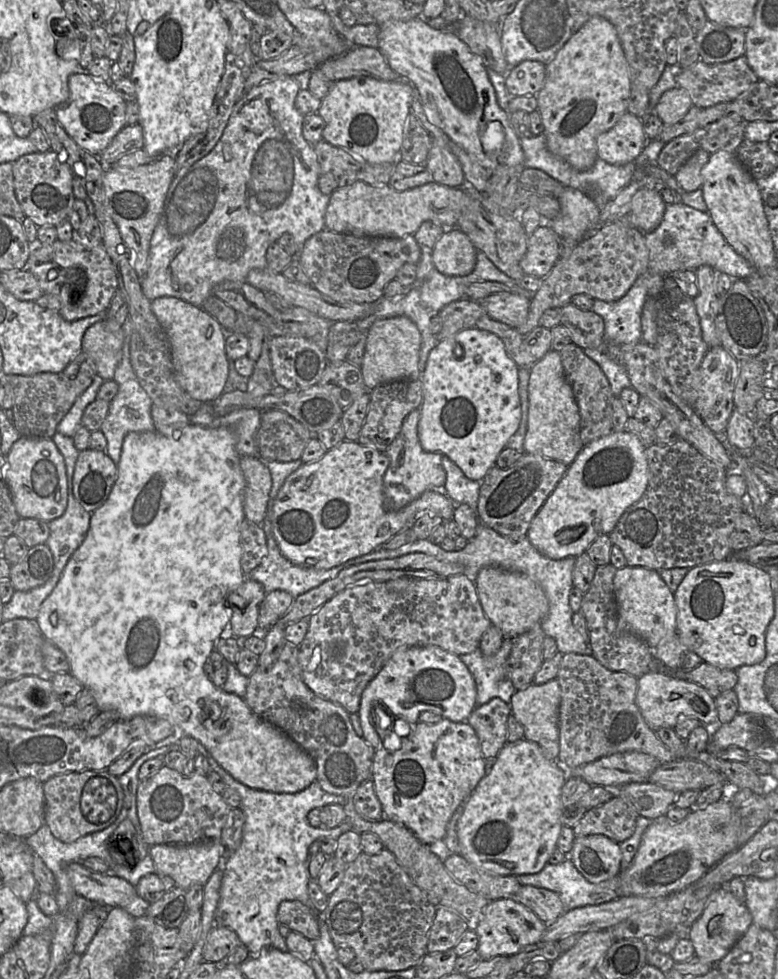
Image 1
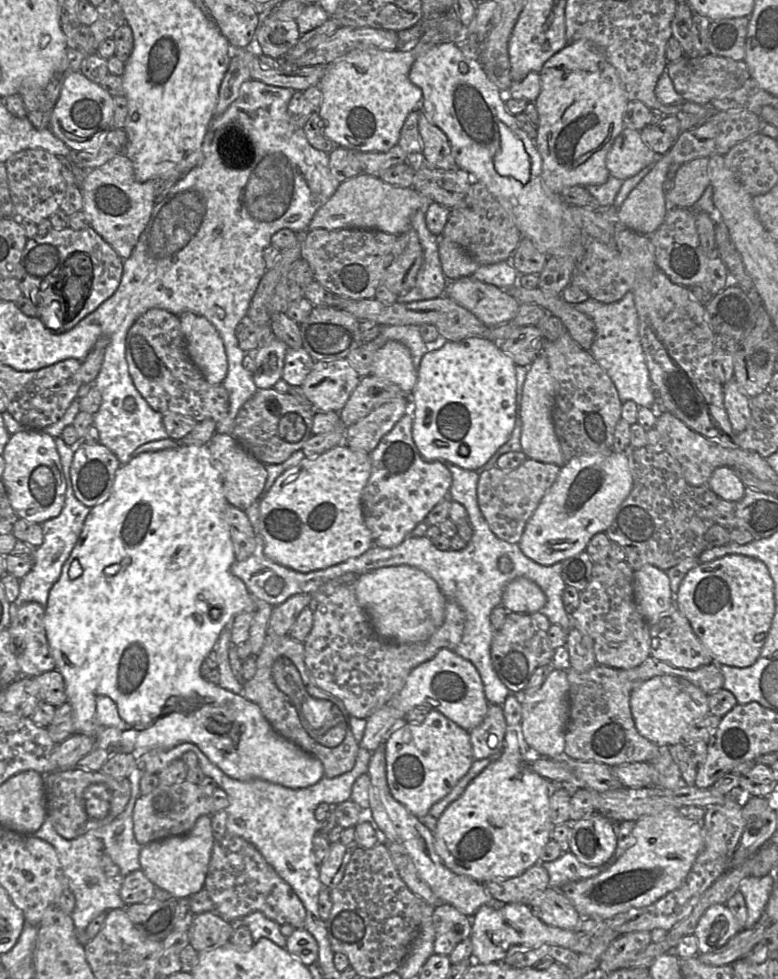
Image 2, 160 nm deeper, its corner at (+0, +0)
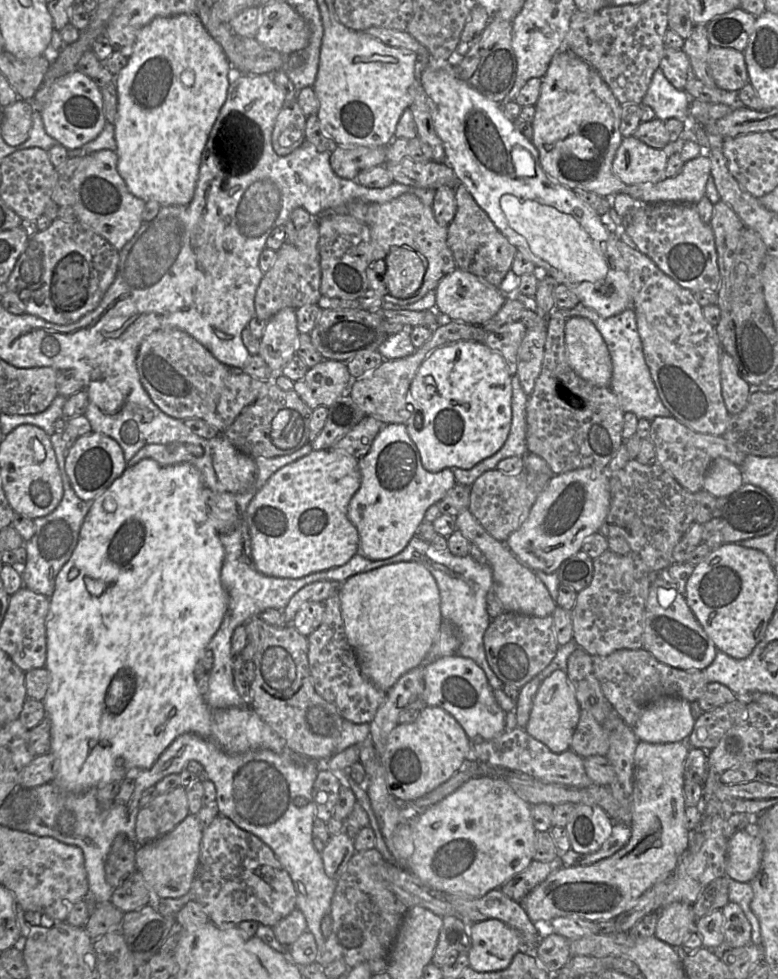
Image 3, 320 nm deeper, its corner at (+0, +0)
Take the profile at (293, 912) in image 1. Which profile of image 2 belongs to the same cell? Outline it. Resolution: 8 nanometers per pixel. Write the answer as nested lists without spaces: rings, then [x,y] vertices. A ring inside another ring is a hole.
[[[226,833],[222,839],[215,840],[204,889],[206,889],[210,899],[215,905],[214,912],[227,922],[233,922],[249,913],[259,911],[280,926],[289,924],[295,929],[304,928],[306,910],[297,894],[293,891],[291,886],[277,874],[273,867],[267,863],[257,848],[242,837],[227,835]]]

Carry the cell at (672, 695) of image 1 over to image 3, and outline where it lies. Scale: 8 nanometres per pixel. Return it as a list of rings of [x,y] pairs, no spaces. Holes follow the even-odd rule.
[[[664,696],[645,706],[632,729],[642,742],[669,743],[685,741],[694,723],[689,701]]]

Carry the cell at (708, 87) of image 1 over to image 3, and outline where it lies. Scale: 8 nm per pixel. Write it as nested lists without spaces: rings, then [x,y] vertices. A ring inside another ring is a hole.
[[[665,47],[659,67],[678,90],[685,91],[687,83],[696,78],[688,55],[682,49]]]

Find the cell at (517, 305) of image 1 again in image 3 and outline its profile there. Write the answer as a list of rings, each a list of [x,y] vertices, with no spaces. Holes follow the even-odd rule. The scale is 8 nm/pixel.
[[[457,267],[439,282],[436,288],[435,310],[452,320],[482,326],[498,313],[506,299],[507,295],[503,294],[499,287]]]

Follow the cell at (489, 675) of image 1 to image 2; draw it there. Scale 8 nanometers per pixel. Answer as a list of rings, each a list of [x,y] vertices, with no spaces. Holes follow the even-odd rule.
[[[444,462],[452,475],[452,484],[448,498],[465,507],[468,521],[473,529],[471,540],[460,551],[440,551],[425,536],[408,536],[402,543],[393,548],[373,546],[362,555],[348,559],[342,563],[326,569],[329,581],[345,574],[361,575],[383,567],[409,565],[428,574],[439,586],[447,600],[457,603],[465,614],[465,624],[462,639],[454,652],[470,661],[478,670],[483,682],[484,694],[490,704],[503,705],[511,691],[502,683],[493,669],[491,661],[491,641],[494,629],[491,626],[492,610],[501,605],[502,593],[505,586],[517,577],[525,577],[535,582],[546,596],[546,603],[540,612],[545,615],[551,624],[559,625],[568,632],[571,625],[571,616],[565,611],[563,592],[565,583],[562,579],[562,563],[551,566],[540,565],[523,554],[518,543],[507,543],[494,535],[483,517],[477,501],[477,485],[479,473],[465,470],[449,462]],[[508,556],[512,562],[512,570],[502,573],[498,569],[498,559]]]

